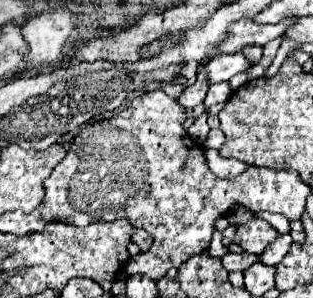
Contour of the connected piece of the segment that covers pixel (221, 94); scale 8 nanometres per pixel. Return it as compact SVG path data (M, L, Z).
M214 83L214 85L208 89L208 95L206 95L206 99L204 99L206 109L208 109L210 105L216 105L216 103L226 103L226 99L230 97L230 93L232 93L232 87L230 87L228 83Z

